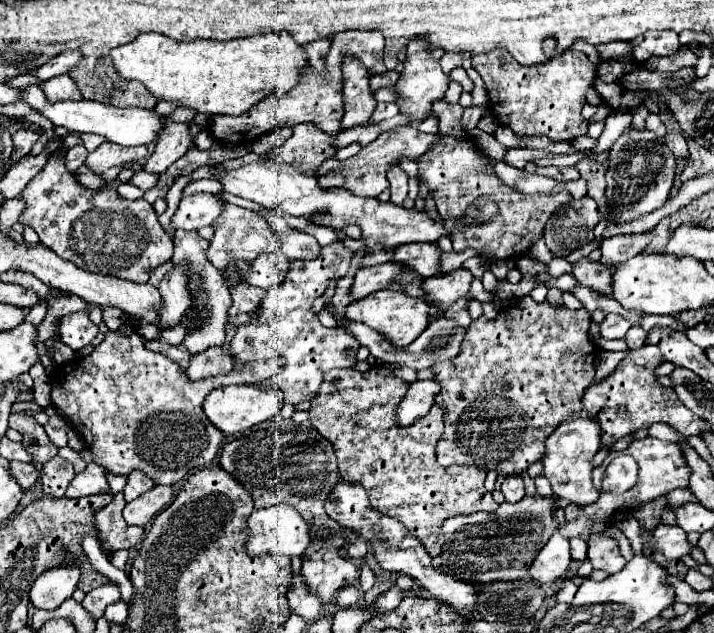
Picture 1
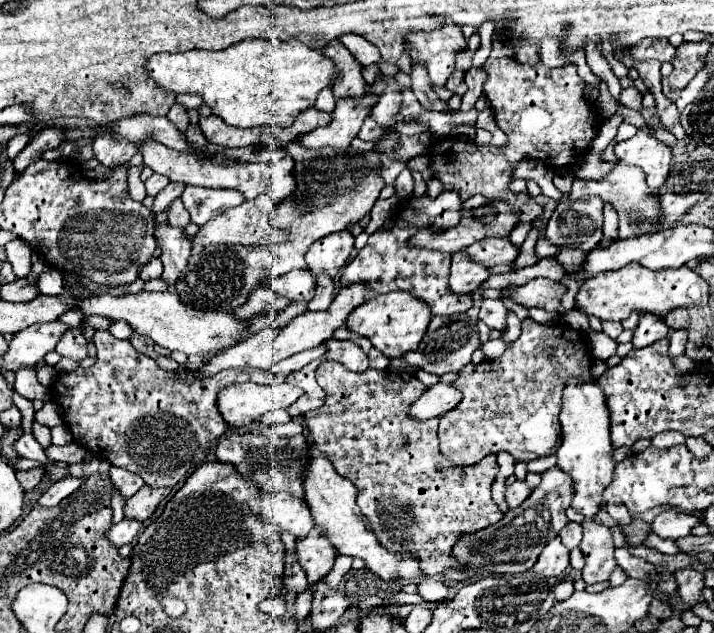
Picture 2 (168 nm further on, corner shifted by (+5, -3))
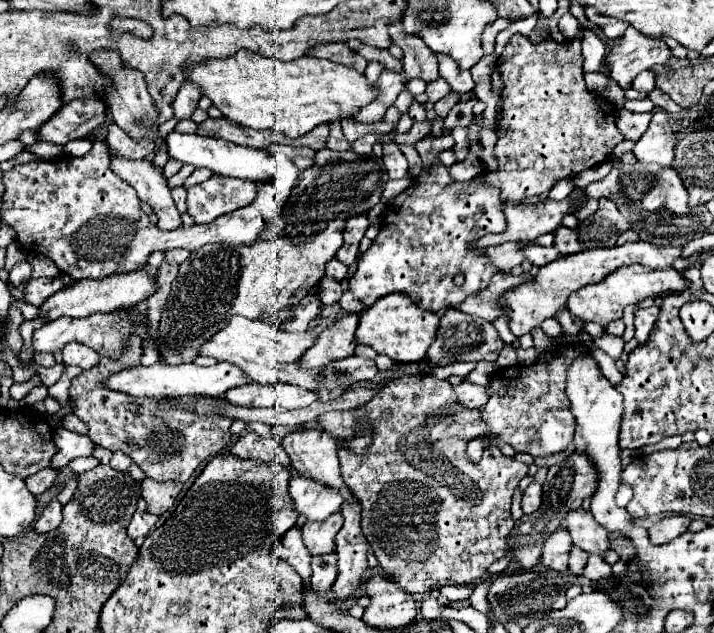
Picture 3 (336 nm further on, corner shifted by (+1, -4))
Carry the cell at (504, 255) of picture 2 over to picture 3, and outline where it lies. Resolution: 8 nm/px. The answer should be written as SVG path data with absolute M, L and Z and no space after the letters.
M527 244L527 250L525 250L523 254L525 254L525 258L527 258L531 264L535 264L535 266L545 266L545 264L549 264L549 262L553 262L553 260L565 256L565 254L557 252L555 246L553 246L553 248L543 248L543 246L537 246L537 244L533 244L533 246Z

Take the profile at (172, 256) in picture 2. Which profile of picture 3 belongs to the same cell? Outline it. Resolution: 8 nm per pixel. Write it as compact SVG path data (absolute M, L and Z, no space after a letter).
M111 154L111 166L121 180L131 184L137 196L147 202L157 214L157 226L161 230L175 230L181 226L179 212L173 204L167 180L163 178L163 170L153 166L151 160L125 160L121 156Z

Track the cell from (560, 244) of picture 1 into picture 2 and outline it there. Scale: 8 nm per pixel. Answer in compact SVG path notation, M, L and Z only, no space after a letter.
M585 197L561 201L547 225L547 241L557 247L577 247L591 251L603 239L603 199Z

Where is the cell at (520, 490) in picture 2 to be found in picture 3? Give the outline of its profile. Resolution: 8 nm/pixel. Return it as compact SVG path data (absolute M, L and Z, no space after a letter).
M531 482L529 488L525 490L525 496L523 496L523 512L525 514L531 514L535 512L539 506L541 506L541 500L543 500L543 490L541 490L541 484L537 482Z

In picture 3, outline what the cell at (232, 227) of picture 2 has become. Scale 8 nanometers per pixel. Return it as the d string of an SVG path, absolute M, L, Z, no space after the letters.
M93 142L93 148L81 158L65 154L55 160L19 164L9 172L3 172L3 184L1 222L17 232L17 240L27 254L45 254L75 282L143 268L153 250L184 248L193 252L209 242L231 246L253 244L281 214L281 208L291 194L289 184L271 180L265 182L265 188L259 188L253 204L245 208L219 216L209 224L159 230L139 208L135 190L113 174L109 166L109 150L103 142Z

